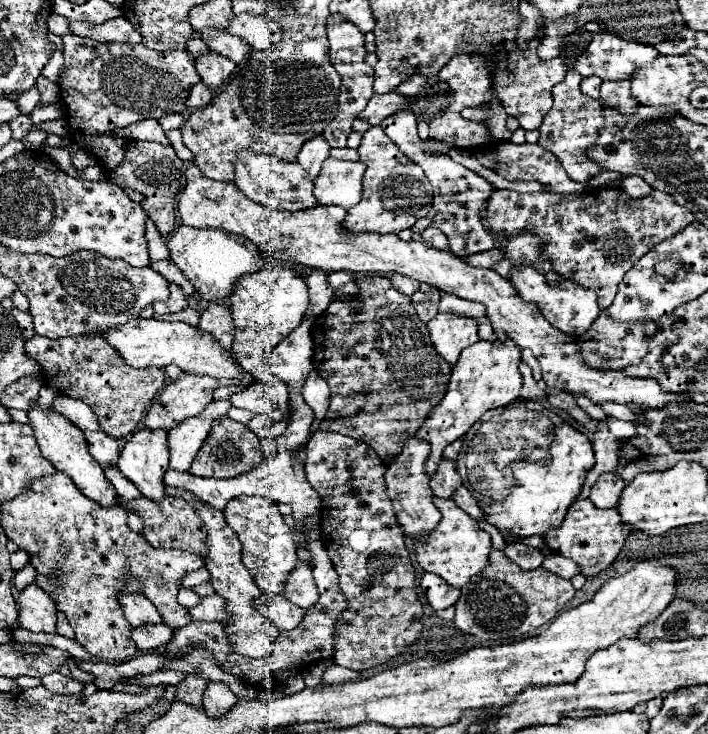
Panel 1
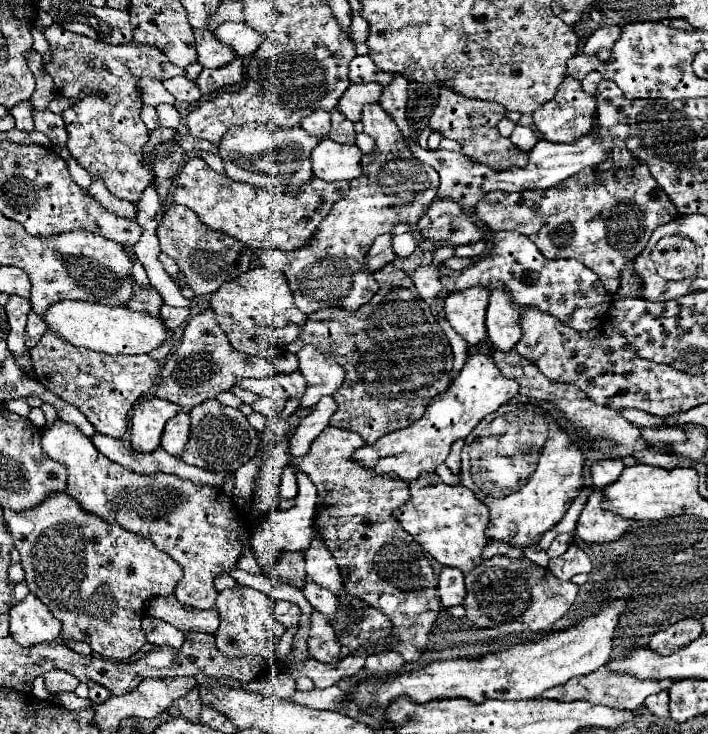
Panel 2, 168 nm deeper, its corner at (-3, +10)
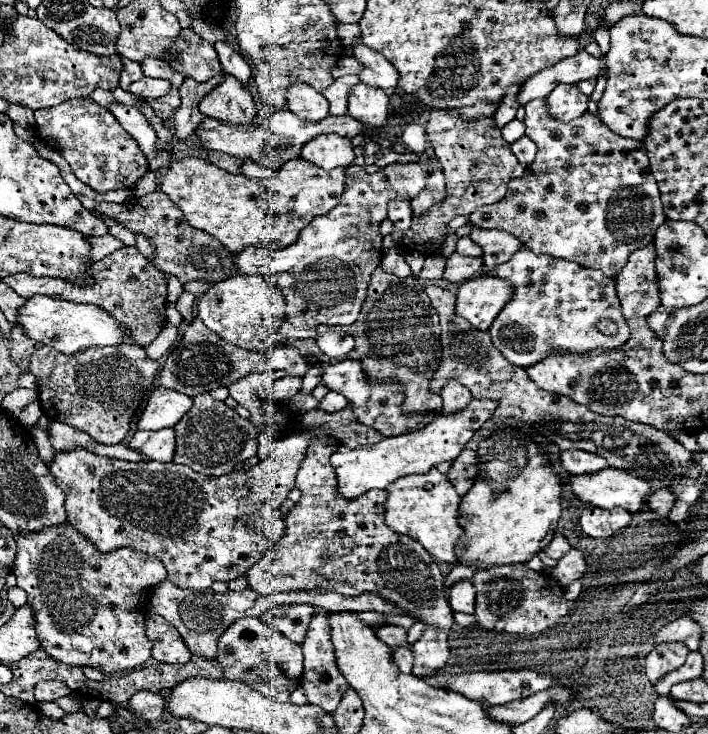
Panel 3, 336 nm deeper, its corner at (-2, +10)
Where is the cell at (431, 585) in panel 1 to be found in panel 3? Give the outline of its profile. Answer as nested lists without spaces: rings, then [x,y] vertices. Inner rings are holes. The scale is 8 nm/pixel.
[[[458,581],[450,589],[450,607],[460,613],[474,613],[474,603],[476,603],[476,589],[470,581]]]

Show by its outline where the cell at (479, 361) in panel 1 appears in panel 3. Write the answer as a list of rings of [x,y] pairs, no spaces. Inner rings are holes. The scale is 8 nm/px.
[[[472,399],[466,409],[454,415],[438,415],[436,421],[432,421],[424,429],[400,437],[384,437],[376,445],[362,445],[356,449],[348,449],[344,445],[338,447],[330,457],[336,473],[338,495],[344,499],[354,499],[362,493],[368,493],[370,489],[386,489],[400,477],[428,473],[436,463],[454,461],[454,457],[458,457],[458,453],[466,447],[474,433],[484,425],[484,421],[490,419],[494,409],[496,403],[490,399]]]

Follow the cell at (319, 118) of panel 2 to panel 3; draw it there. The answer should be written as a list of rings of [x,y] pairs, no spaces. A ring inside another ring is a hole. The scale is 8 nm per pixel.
[[[294,83],[286,91],[286,105],[292,113],[306,121],[320,121],[328,117],[328,101],[322,93],[306,83]]]

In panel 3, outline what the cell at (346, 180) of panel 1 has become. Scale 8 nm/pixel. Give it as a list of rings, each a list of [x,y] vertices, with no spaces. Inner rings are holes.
[[[334,133],[318,135],[310,139],[300,153],[306,161],[322,167],[322,169],[336,169],[336,167],[350,167],[354,161],[354,145],[346,137],[338,137]]]

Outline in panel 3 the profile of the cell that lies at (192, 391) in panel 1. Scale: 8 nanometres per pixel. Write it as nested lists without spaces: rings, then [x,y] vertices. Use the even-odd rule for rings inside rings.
[[[198,317],[186,327],[186,333],[176,345],[174,351],[164,361],[162,373],[160,373],[160,383],[168,389],[180,391],[184,395],[198,395],[206,393],[216,387],[228,387],[230,383],[258,371],[260,367],[260,353],[254,351],[244,351],[236,345],[226,343],[222,337],[218,337],[214,331],[210,331]]]

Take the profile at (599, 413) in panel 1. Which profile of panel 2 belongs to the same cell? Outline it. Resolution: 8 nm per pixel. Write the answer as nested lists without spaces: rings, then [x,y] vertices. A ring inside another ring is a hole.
[[[617,409],[617,411],[637,427],[661,427],[663,425],[661,417],[649,415],[649,413],[639,411],[639,409]]]

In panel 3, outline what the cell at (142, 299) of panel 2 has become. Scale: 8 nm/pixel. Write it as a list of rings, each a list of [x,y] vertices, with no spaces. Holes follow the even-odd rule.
[[[122,247],[102,261],[90,267],[90,277],[94,277],[92,285],[78,285],[66,279],[50,279],[50,277],[30,277],[28,273],[18,273],[4,277],[2,281],[10,285],[20,297],[48,295],[62,301],[74,303],[90,303],[104,311],[108,311],[128,333],[130,339],[142,347],[148,347],[160,329],[166,323],[166,275],[156,269],[136,247]]]

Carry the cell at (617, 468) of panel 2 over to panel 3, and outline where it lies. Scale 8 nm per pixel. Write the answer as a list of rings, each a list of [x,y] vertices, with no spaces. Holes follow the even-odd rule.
[[[568,449],[560,453],[560,463],[568,473],[594,473],[604,467],[608,467],[608,461],[604,457],[598,457],[594,453],[586,453],[580,449]]]

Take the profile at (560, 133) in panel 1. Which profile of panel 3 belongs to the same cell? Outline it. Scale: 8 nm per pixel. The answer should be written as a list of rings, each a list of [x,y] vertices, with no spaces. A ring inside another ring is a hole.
[[[558,85],[546,97],[546,103],[548,103],[548,111],[554,119],[568,123],[586,113],[588,97],[584,93],[580,93],[576,85]]]

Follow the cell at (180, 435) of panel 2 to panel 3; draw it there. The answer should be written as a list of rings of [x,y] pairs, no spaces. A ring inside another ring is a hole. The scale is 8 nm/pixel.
[[[160,429],[160,431],[136,431],[128,443],[132,449],[142,453],[150,461],[170,463],[174,457],[174,429]]]

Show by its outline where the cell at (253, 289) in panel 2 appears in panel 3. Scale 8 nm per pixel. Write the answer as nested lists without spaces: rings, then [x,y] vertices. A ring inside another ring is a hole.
[[[236,275],[220,281],[218,285],[212,285],[204,295],[200,295],[196,303],[196,315],[224,341],[248,351],[264,353],[282,341],[278,329],[282,325],[280,315],[284,313],[284,307],[286,303],[282,295],[272,289],[260,275]]]

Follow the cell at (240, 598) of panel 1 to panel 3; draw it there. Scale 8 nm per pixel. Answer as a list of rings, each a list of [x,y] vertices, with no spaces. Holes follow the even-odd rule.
[[[258,617],[234,621],[218,641],[218,657],[216,659],[222,665],[224,679],[244,681],[246,685],[260,681],[260,683],[270,683],[276,691],[292,693],[294,689],[298,689],[300,679],[302,679],[302,649],[300,649],[300,645],[294,645],[292,641],[288,641],[276,629],[268,627]]]

